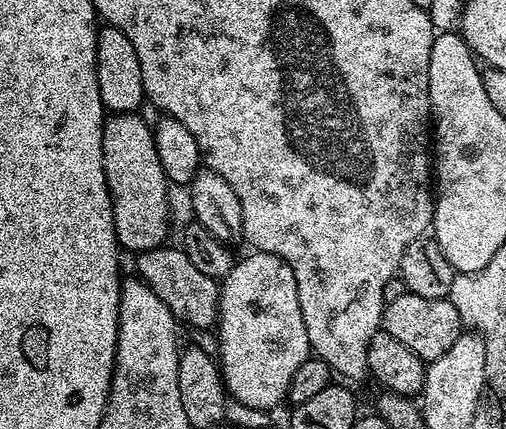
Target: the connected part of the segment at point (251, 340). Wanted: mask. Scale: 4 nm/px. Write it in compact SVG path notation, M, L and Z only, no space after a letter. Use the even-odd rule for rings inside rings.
M249 253L249 258L244 258L233 265L232 271L219 283L220 287L220 312L218 315L218 331L220 330L220 374L224 378L224 389L233 399L236 398L248 410L272 410L281 401L287 399L290 380L294 380L294 372L310 357L310 347L306 336L306 320L302 320L302 304L298 304L298 284L294 280L294 272L278 256L273 254Z

